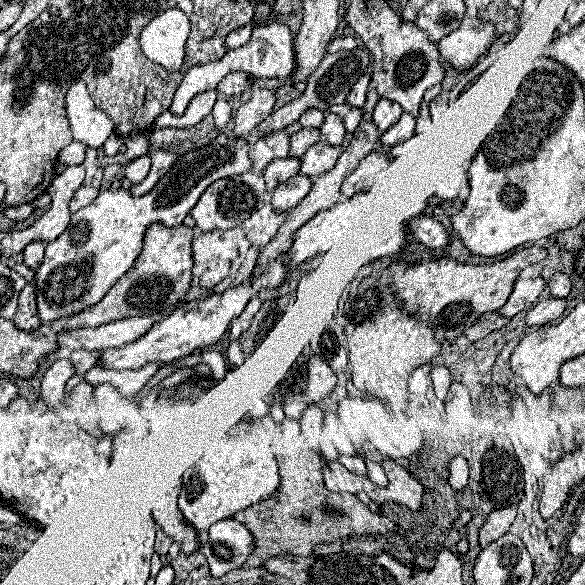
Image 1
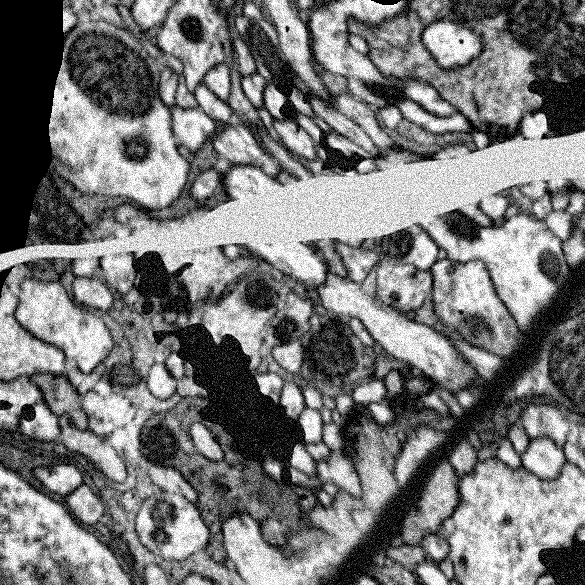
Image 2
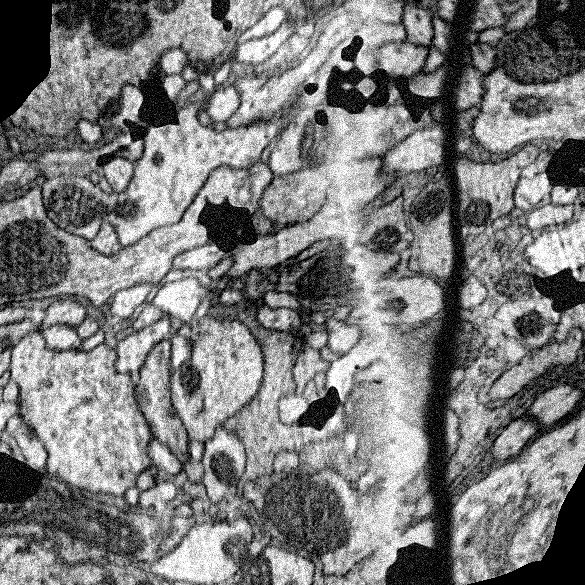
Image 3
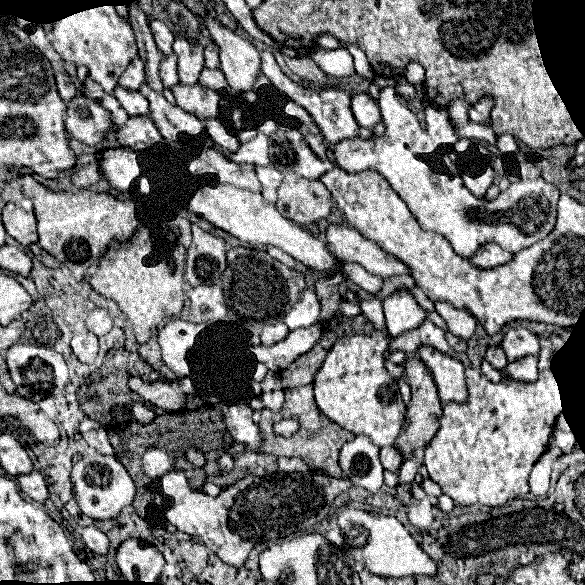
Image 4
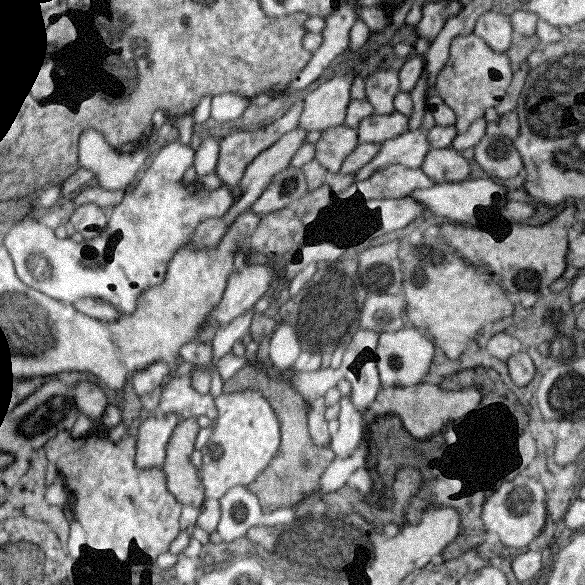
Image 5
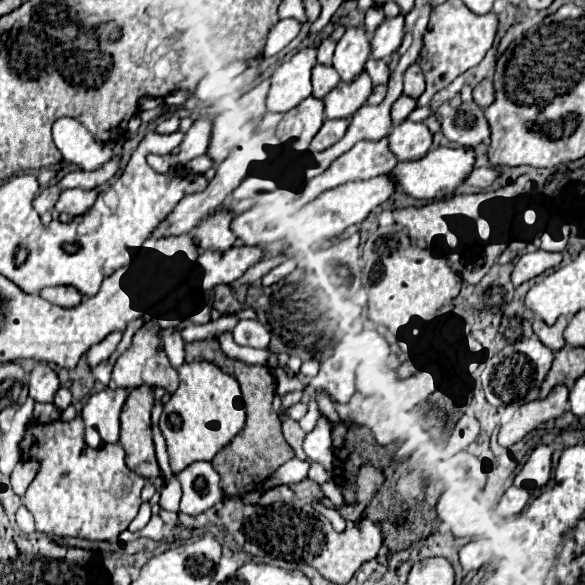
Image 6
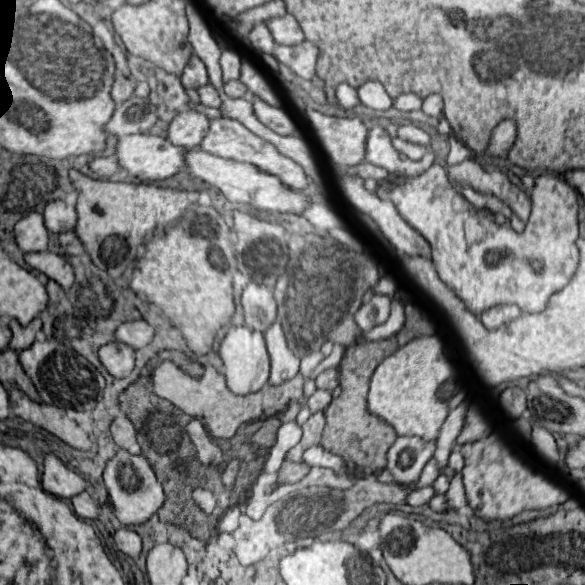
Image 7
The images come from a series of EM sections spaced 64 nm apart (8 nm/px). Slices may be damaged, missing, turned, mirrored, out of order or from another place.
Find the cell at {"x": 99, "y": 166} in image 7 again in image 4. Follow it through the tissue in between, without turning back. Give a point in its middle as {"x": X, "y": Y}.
{"x": 88, "y": 176}

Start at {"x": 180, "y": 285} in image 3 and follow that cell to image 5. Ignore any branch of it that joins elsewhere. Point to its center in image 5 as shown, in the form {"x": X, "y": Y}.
{"x": 202, "y": 380}

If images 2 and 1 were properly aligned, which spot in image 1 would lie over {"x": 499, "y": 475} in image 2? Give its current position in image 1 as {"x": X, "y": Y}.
{"x": 62, "y": 434}

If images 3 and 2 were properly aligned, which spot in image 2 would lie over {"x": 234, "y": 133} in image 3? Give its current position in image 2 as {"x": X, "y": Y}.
{"x": 476, "y": 230}

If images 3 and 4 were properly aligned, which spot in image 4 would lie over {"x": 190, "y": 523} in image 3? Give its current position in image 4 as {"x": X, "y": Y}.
{"x": 395, "y": 517}

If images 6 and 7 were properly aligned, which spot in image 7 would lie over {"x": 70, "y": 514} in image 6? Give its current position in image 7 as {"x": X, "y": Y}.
{"x": 533, "y": 484}

